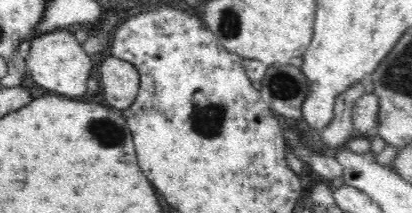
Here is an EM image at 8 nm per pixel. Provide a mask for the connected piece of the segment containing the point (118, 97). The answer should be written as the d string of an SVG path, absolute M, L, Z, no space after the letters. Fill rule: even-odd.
M110 56L103 60L100 72L99 88L103 88L103 96L112 108L123 111L135 102L140 86L140 74L130 62Z

